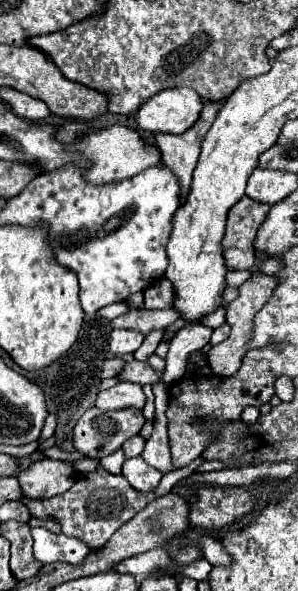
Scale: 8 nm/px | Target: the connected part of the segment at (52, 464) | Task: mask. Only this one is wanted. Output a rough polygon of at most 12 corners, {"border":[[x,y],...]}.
{"border":[[43,458],[17,474],[21,498],[69,490],[75,472]]}

